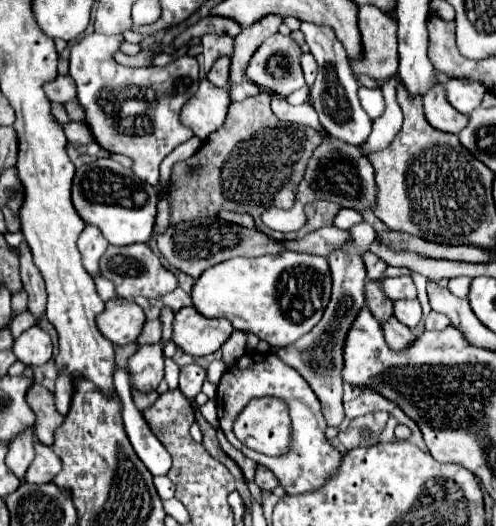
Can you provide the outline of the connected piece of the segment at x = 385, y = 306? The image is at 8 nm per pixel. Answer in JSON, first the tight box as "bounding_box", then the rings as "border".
{"bounding_box":[365,281,393,323],"border":[[[367,281],[365,297],[367,307],[377,317],[379,323],[383,323],[389,315],[393,315],[393,301],[389,301],[389,297],[381,291],[381,281]]]}

